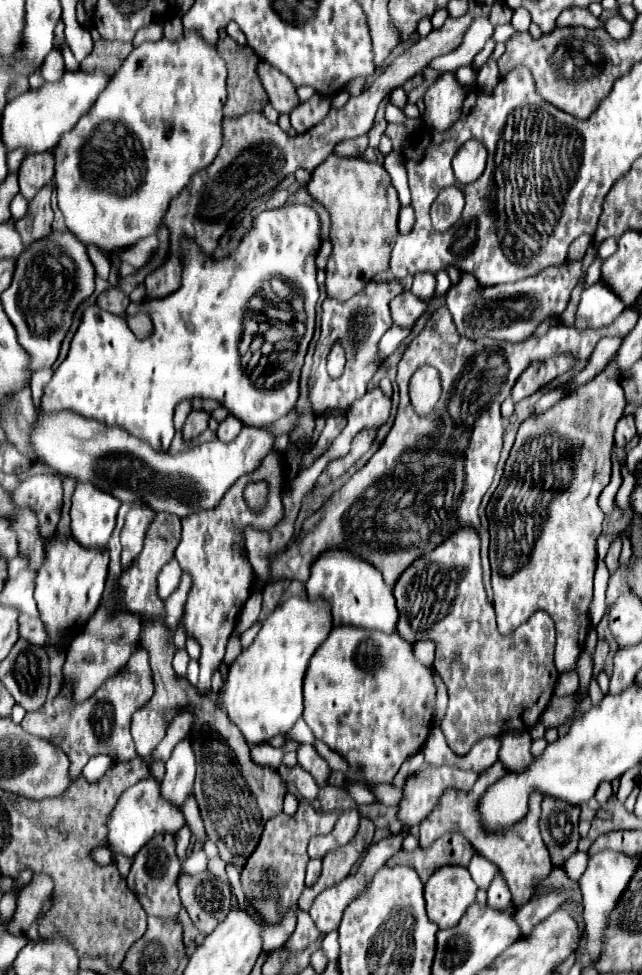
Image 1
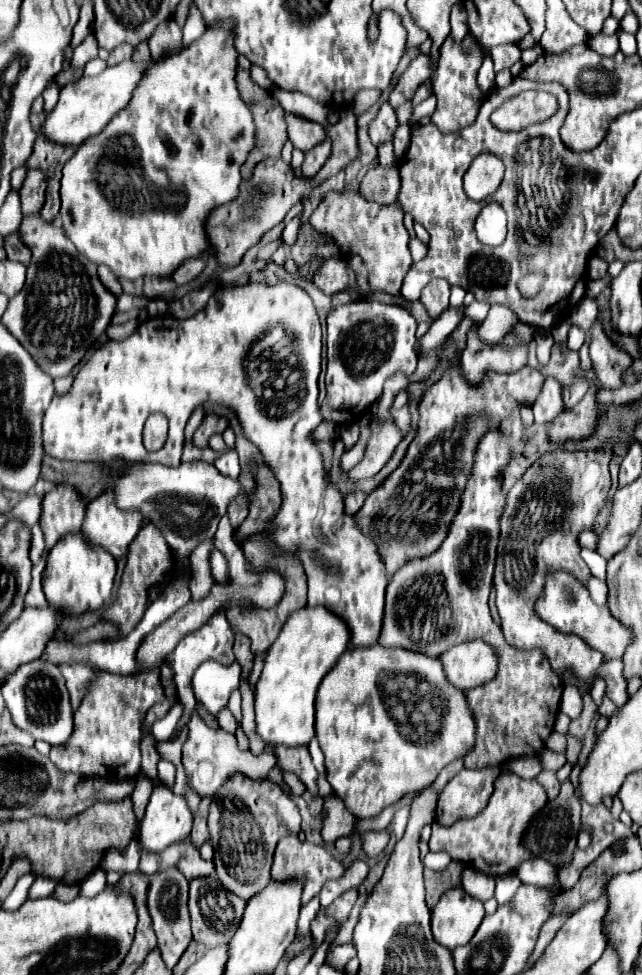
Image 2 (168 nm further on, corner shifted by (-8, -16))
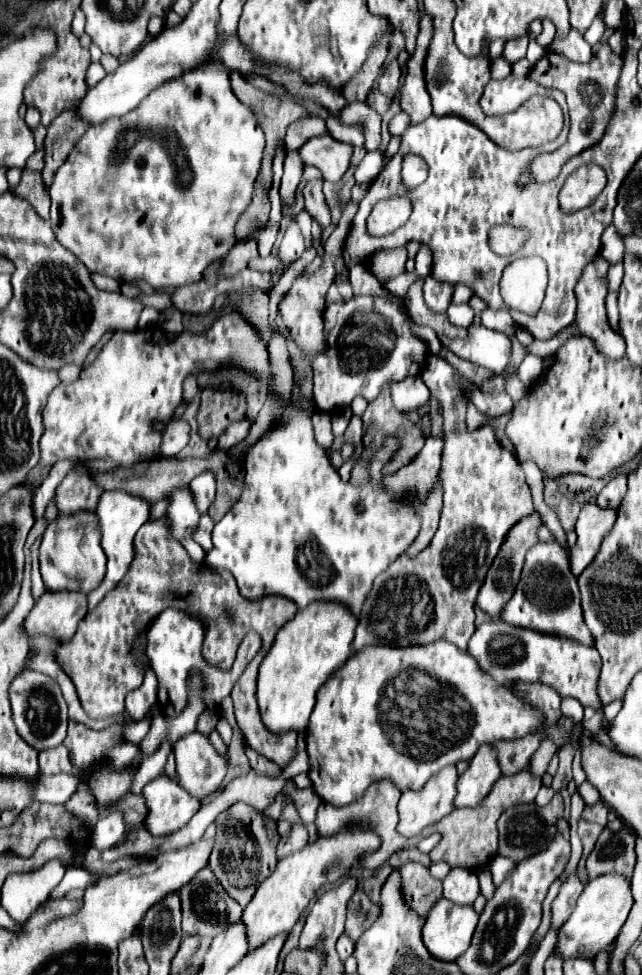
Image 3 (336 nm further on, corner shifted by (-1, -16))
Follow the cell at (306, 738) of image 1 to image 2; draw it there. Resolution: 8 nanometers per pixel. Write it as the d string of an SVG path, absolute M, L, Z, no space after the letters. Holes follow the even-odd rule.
M196 712L192 714L192 720L188 724L188 736L182 746L182 764L186 768L186 776L192 784L192 788L202 796L212 796L230 776L234 774L244 774L252 780L264 780L268 770L276 766L276 758L272 756L270 750L264 750L260 756L254 756L250 750L240 750L236 736L210 728Z

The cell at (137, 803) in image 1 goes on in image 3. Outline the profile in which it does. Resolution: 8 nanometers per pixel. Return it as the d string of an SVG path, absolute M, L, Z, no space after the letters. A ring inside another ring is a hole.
M157 776L145 784L143 798L147 804L145 828L153 836L167 836L181 830L199 810L199 800L167 776Z

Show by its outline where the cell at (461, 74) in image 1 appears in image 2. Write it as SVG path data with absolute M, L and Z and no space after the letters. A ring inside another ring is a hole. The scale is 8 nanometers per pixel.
M486 56L484 62L482 62L482 68L478 72L478 86L480 86L480 90L484 90L486 94L492 92L492 88L496 86L494 84L494 76L496 76L496 72L494 72L494 66L492 66L492 58Z

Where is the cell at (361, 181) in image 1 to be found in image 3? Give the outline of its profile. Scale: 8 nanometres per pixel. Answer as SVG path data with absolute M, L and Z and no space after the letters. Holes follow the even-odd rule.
M395 248L395 250L377 250L369 256L369 270L377 276L377 280L395 278L405 272L407 262L407 250Z

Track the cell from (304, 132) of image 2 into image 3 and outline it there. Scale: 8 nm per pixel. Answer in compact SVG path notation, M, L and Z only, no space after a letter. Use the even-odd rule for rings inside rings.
M313 136L309 138L301 148L301 160L305 164L317 166L323 172L325 180L339 180L347 166L349 166L349 158L351 158L351 146L343 144L339 140L333 140L331 136Z

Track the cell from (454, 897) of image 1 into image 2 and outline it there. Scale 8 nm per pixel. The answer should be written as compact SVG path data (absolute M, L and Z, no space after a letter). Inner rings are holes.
M452 888L432 910L434 940L448 950L464 946L468 940L472 940L482 918L482 902L468 896L462 888Z

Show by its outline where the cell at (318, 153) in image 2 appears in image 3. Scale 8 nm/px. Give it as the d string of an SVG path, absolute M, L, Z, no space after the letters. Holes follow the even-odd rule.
M303 188L303 198L305 198L305 208L307 212L319 220L323 226L329 224L331 216L329 216L329 208L325 204L325 196L321 192L321 188Z

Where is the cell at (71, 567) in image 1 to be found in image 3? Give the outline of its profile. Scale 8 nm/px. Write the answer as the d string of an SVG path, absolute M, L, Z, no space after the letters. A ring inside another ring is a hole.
M95 512L57 516L57 520L51 522L43 534L39 564L47 590L81 590L85 594L95 590L107 572L107 556L101 548L101 532L97 532Z

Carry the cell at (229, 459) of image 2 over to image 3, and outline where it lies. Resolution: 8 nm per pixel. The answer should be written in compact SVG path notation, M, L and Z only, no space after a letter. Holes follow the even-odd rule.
M205 470L201 472L195 480L191 480L191 488L193 488L193 494L197 496L197 502L201 504L201 510L207 512L209 504L213 502L215 498L215 484L217 484L217 474L213 470Z

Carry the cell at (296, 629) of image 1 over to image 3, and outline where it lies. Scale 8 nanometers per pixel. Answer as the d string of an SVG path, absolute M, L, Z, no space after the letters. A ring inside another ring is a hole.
M311 602L307 608L299 610L295 618L285 622L285 626L277 632L273 646L269 648L267 656L263 658L259 666L259 676L257 676L257 702L259 702L259 712L263 724L269 728L273 734L285 734L289 730L301 732L309 724L311 710L315 706L315 694L323 686L323 682L329 678L331 672L335 672L351 654L351 642L355 636L357 628L357 618L349 608L341 608L341 604L331 604L331 602Z

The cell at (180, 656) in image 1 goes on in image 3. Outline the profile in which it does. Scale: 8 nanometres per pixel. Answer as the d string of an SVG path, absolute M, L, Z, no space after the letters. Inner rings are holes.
M145 718L135 724L124 724L123 726L123 739L126 743L139 743L151 728L151 720Z

